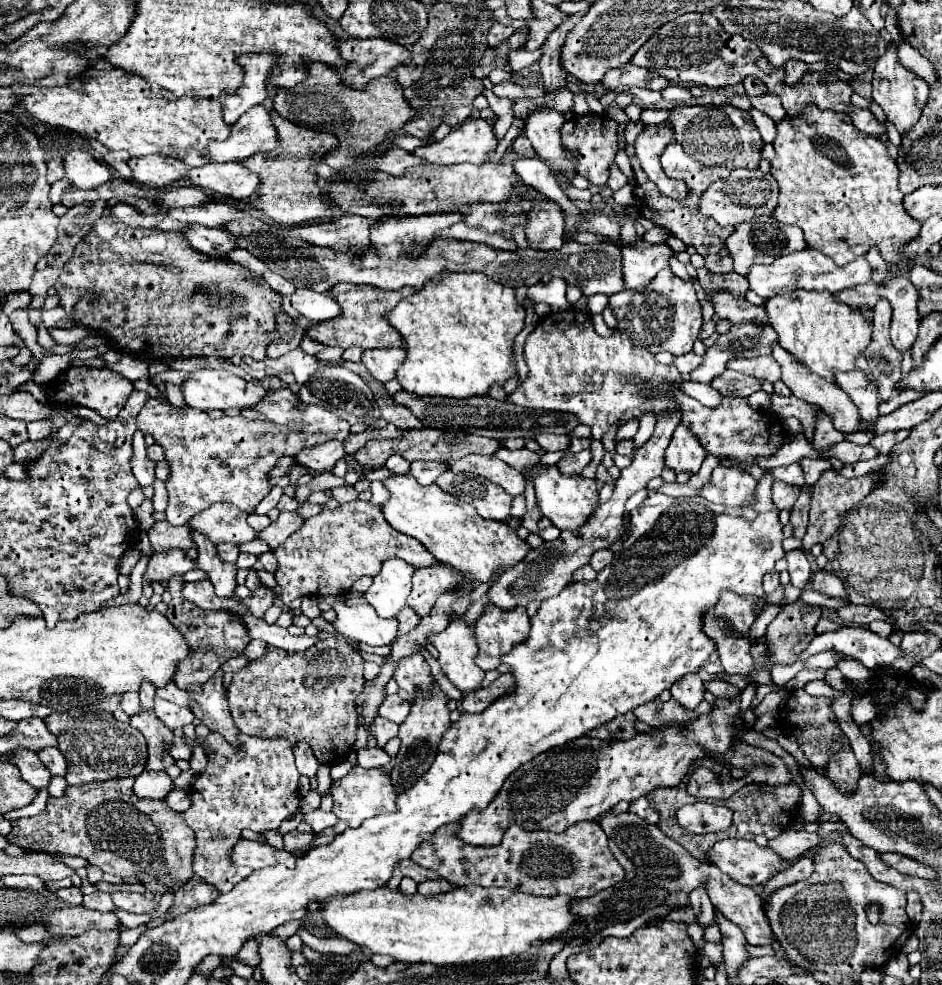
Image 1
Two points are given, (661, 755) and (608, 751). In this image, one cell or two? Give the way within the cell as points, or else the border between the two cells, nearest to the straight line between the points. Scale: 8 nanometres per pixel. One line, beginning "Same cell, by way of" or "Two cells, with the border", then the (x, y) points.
Same cell, by way of (649, 762)

